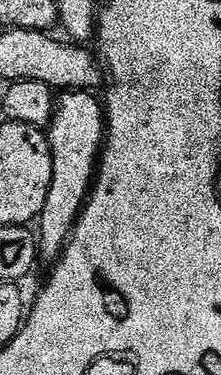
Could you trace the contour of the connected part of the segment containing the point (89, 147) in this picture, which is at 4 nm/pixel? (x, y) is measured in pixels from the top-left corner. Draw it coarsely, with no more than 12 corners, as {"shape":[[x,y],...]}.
{"shape":[[87,90],[55,102],[53,182],[37,221],[54,262],[75,231],[105,143],[105,108]]}

